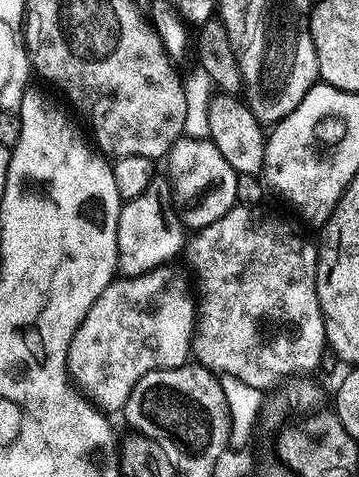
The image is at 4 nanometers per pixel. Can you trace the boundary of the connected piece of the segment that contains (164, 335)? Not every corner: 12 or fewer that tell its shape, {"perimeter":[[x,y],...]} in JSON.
{"perimeter":[[182,269],[113,280],[70,342],[68,372],[119,413],[155,368],[192,356]]}

